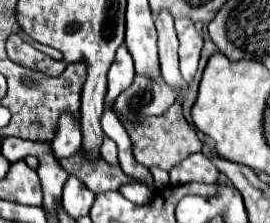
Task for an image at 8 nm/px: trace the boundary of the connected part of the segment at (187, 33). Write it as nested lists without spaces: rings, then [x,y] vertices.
[[[188,17],[176,19],[176,33],[180,39],[180,73],[186,81],[192,81],[200,59],[202,37]]]

